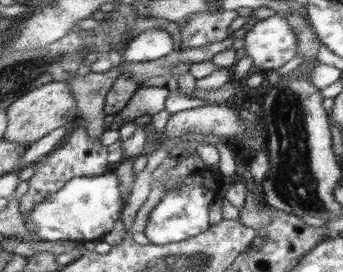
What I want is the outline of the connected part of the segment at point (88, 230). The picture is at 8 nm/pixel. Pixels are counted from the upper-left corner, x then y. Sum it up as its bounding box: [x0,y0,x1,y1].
[22,170,126,244]

